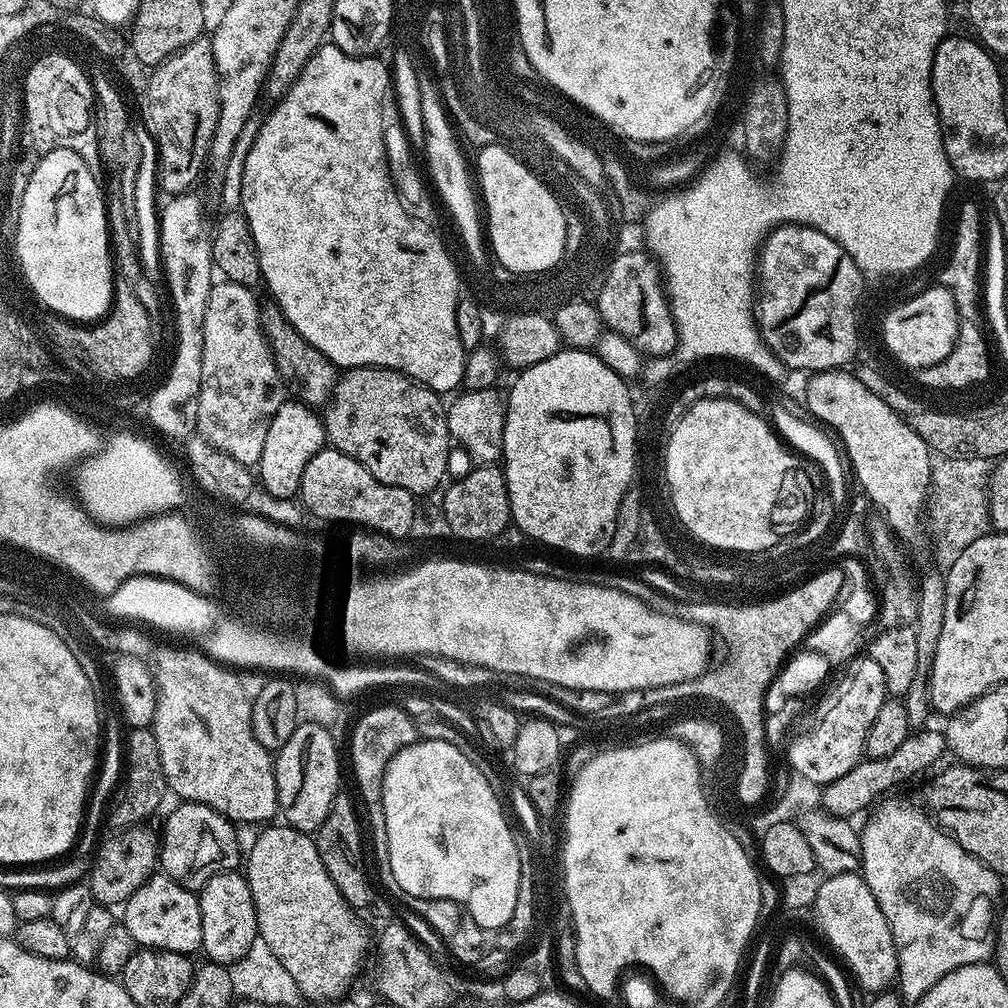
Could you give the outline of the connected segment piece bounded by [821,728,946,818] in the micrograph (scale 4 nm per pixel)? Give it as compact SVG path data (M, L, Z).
M924 728L911 733L902 746L890 757L882 759L863 759L854 769L838 778L834 783L825 785L821 793L821 803L827 811L845 818L855 817L868 807L880 794L900 785L902 782L922 773L934 765L946 749L946 740L943 735Z

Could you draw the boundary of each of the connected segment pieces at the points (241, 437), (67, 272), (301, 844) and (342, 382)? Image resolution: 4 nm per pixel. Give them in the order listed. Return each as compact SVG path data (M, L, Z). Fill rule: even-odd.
M227 282L213 283L209 298L202 309L202 382L198 398L196 426L198 432L218 451L225 452L230 458L247 466L259 465L262 446L266 443L266 430L281 404L286 400L284 381L268 348L268 339L260 327L261 305L256 305L257 293L246 286Z
M54 150L53 152L45 152L39 157L40 161L36 164L33 172L27 173L28 181L24 187L24 193L20 199L20 212L16 217L21 221L20 224L20 254L18 255L19 271L22 273L23 283L49 308L52 312L57 312L57 317L63 318L69 322L96 322L108 315L114 299L114 267L113 257L110 255L110 245L108 246L108 236L110 237L110 216L104 212L104 200L100 197L100 184L96 181L97 173L93 169L86 166L86 162L82 162L82 158L78 154L74 154L74 150Z
M267 828L259 833L253 848L246 852L246 879L256 907L259 939L264 940L278 962L290 970L290 978L294 978L305 1001L334 1001L345 995L344 990L352 978L356 963L363 958L367 948L369 951L370 940L368 944L364 928L356 917L359 915L342 898L342 894L338 894L338 886L334 886L330 874L326 874L326 866L322 866L315 839L297 828Z
M350 368L337 379L332 398L323 409L324 435L331 447L357 460L374 474L374 478L378 478L378 482L398 486L417 498L423 498L427 492L436 487L439 489L448 476L448 413L445 401L440 400L443 399L437 393L389 368Z

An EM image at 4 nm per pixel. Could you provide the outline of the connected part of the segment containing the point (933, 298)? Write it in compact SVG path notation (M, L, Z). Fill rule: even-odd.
M942 286L936 292L921 294L920 300L906 302L904 308L899 308L888 319L887 329L888 341L883 347L892 351L897 365L930 366L942 362L951 354L961 335L962 321L952 292Z

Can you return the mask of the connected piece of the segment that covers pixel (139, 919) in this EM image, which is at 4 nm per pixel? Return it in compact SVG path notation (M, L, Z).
M163 874L148 877L140 888L122 905L126 929L137 945L155 948L161 952L192 951L201 947L200 942L200 902L195 891L183 888L178 882Z

